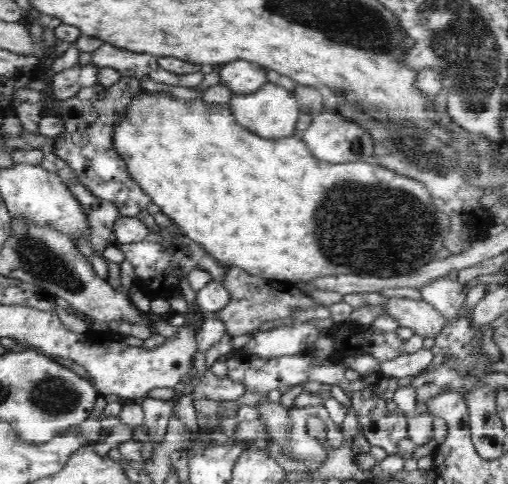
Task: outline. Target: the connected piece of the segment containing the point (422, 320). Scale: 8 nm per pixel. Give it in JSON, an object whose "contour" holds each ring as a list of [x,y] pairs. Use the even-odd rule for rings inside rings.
{"contour":[[[383,297],[380,307],[384,314],[395,318],[400,327],[410,327],[424,338],[436,338],[446,326],[447,317],[422,299]]]}

